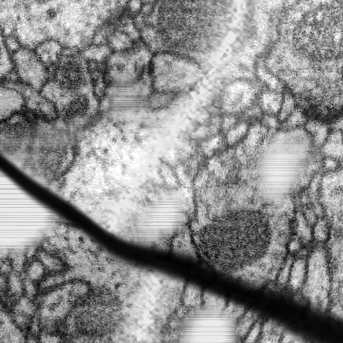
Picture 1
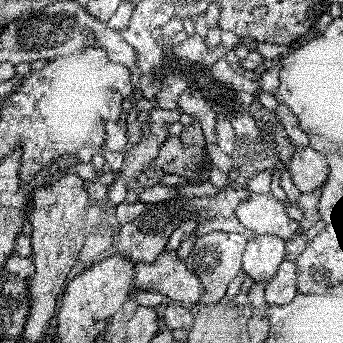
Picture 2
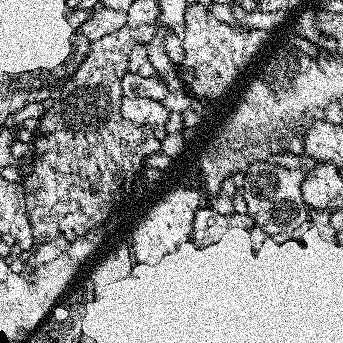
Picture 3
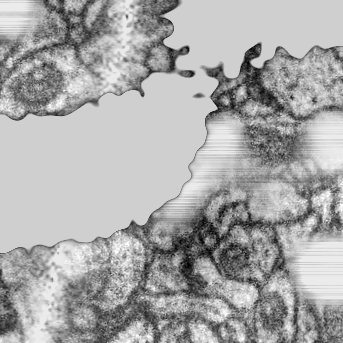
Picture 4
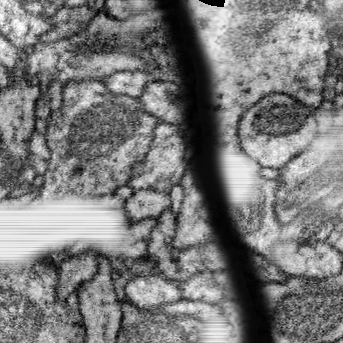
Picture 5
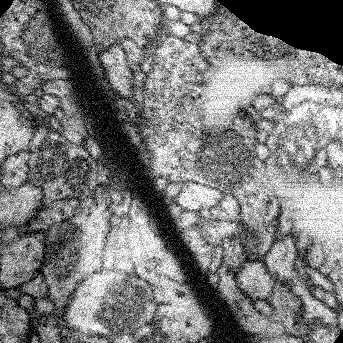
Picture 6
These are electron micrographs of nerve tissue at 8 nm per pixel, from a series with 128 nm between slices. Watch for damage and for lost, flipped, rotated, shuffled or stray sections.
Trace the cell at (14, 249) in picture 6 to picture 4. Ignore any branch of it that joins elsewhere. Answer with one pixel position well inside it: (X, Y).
(270, 202)

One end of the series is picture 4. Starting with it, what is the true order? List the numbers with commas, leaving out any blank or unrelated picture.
4, 2, 3, 6, 1, 5

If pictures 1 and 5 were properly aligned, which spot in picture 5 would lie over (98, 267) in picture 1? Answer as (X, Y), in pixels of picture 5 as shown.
(252, 55)

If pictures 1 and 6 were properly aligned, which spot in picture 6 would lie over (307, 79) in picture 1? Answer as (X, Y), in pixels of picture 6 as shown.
(122, 19)

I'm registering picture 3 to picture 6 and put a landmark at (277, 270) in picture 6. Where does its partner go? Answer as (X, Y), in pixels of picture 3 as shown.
(120, 0)

